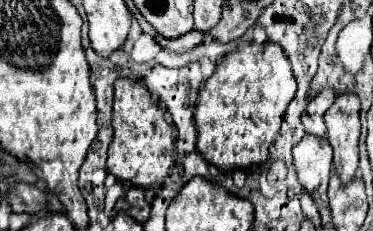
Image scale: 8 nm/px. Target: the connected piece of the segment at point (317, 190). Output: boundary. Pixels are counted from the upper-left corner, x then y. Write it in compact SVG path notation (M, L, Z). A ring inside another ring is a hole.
M304 135L304 139L294 147L294 169L298 183L304 193L322 199L320 213L328 213L328 181L334 173L332 167L332 149L326 145L326 139L316 139Z

